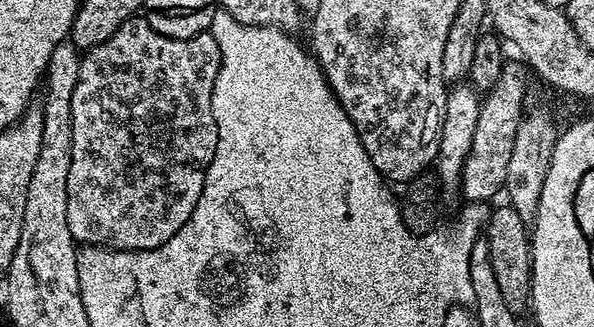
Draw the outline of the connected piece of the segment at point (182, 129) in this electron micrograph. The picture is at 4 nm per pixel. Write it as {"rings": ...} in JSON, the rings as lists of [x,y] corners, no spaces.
{"rings":[[[133,17],[122,23],[100,45],[87,50],[80,61],[80,77],[76,77],[76,90],[72,92],[72,165],[68,169],[68,229],[75,244],[87,247],[105,247],[111,251],[151,251],[168,237],[172,237],[192,217],[196,201],[204,189],[204,177],[212,157],[216,157],[218,130],[212,113],[212,93],[220,73],[220,45],[213,35],[203,33],[190,39],[177,39],[156,33],[145,17]]]}

